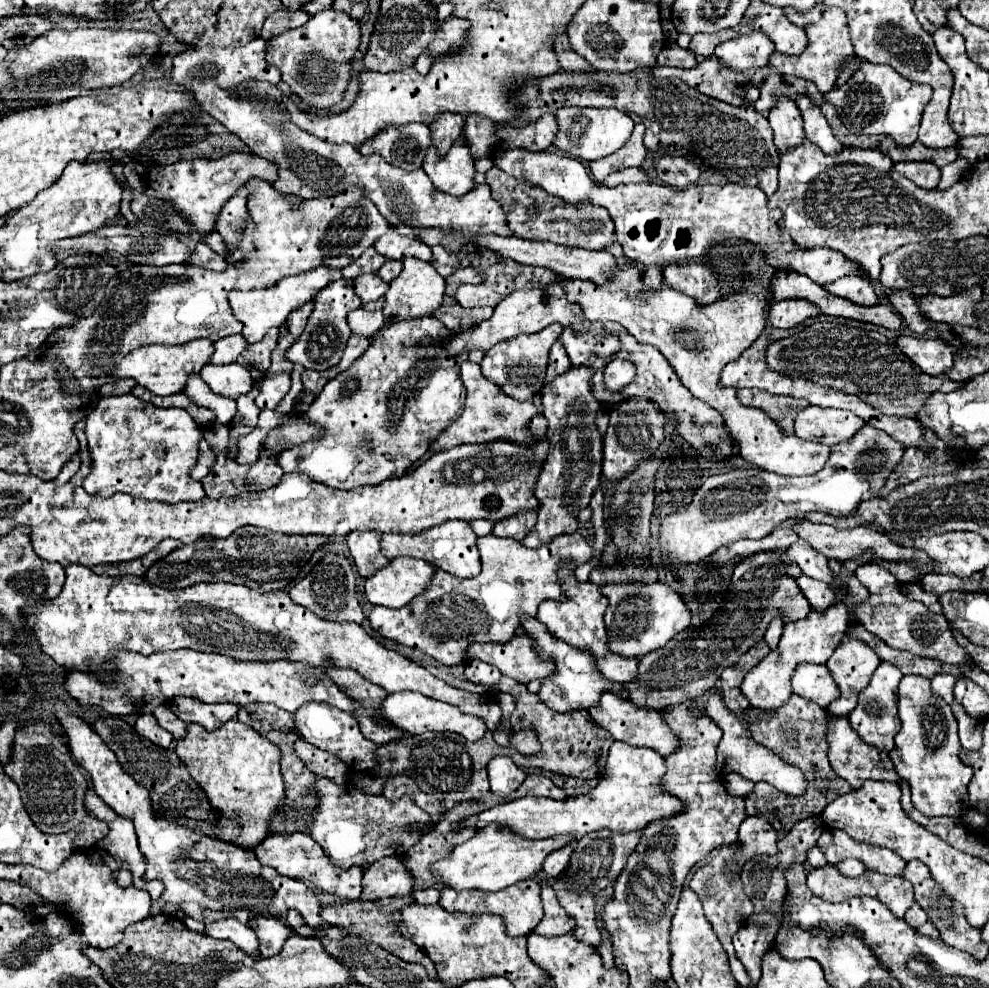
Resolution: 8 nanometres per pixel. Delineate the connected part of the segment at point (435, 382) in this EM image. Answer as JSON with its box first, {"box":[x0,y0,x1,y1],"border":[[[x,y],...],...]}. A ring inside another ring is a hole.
{"box":[278,316,468,490],"border":[[[434,316],[410,318],[404,322],[394,322],[376,334],[376,342],[368,346],[368,350],[342,374],[330,380],[320,396],[312,402],[308,410],[308,418],[312,422],[324,426],[324,436],[314,438],[314,442],[306,442],[304,446],[294,446],[284,450],[278,456],[278,464],[284,472],[302,472],[308,478],[326,484],[336,490],[352,490],[366,484],[380,484],[392,476],[404,476],[412,466],[420,462],[420,458],[428,452],[428,442],[446,430],[454,418],[462,412],[462,380],[460,380],[460,362],[468,358],[466,352],[448,358],[448,352],[440,346],[420,346],[422,338],[444,340],[446,326]],[[344,378],[358,378],[360,390],[352,396],[342,396]]]}

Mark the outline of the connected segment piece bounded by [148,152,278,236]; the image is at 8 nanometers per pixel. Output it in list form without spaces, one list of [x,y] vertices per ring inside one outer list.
[[[230,152],[218,160],[182,160],[170,166],[156,166],[148,176],[148,188],[170,196],[170,200],[182,210],[186,220],[202,234],[210,234],[216,226],[216,216],[220,214],[224,202],[246,184],[248,178],[260,176],[266,182],[276,180],[276,164],[248,154],[248,152]]]

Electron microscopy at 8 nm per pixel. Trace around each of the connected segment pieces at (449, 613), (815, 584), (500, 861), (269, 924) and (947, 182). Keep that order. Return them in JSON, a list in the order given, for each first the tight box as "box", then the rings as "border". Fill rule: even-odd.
[{"box":[368,532,592,666],"border":[[[578,532],[560,534],[558,538],[552,538],[552,542],[548,542],[548,546],[540,546],[536,550],[528,550],[522,546],[522,542],[516,542],[512,538],[498,538],[494,534],[488,534],[488,536],[478,538],[478,550],[484,560],[482,572],[478,576],[456,578],[456,576],[436,568],[430,578],[428,588],[420,596],[412,598],[412,602],[408,602],[404,608],[392,610],[392,608],[384,608],[384,606],[374,606],[368,616],[368,620],[372,618],[372,628],[380,636],[394,640],[398,644],[416,648],[446,666],[458,666],[458,664],[466,662],[466,650],[470,644],[474,644],[474,642],[502,642],[504,644],[520,628],[522,612],[534,618],[540,602],[564,600],[560,582],[558,582],[558,564],[562,560],[572,560],[570,570],[574,570],[576,566],[580,566],[592,558],[592,546]]]},{"box":[796,574,836,612],"border":[[[800,574],[800,576],[796,578],[796,582],[798,582],[800,590],[804,592],[804,596],[808,598],[808,602],[812,604],[814,610],[824,612],[828,606],[834,604],[836,594],[834,594],[834,590],[832,590],[828,584],[820,582],[820,580],[814,580],[814,578],[808,578],[808,576],[804,576],[804,574]]]},{"box":[434,826,576,890],"border":[[[486,826],[474,838],[454,848],[452,856],[434,864],[434,872],[438,874],[438,882],[444,886],[452,886],[456,890],[464,888],[480,888],[480,890],[502,890],[502,886],[512,886],[520,880],[528,880],[542,870],[544,858],[552,850],[560,850],[566,844],[576,842],[576,838],[546,838],[546,840],[530,840],[516,838],[516,834],[508,834],[508,830],[496,830],[496,826]]]},{"box":[248,916,292,958],"border":[[[256,916],[248,920],[248,926],[256,932],[258,938],[258,952],[262,958],[276,956],[284,942],[292,936],[292,930],[282,922],[282,918],[268,918],[268,916]]]},{"box":[938,156,970,190],"border":[[[958,156],[954,162],[950,162],[948,166],[944,166],[944,168],[942,168],[942,180],[940,180],[938,188],[944,190],[944,188],[952,186],[956,180],[960,180],[962,172],[964,172],[968,166],[970,166],[970,162],[968,162],[966,158],[962,158],[962,156]]]}]

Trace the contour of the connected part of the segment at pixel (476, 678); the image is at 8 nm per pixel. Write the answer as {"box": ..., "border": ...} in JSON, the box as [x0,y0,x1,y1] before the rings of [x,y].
{"box":[464,660,502,684],"border":[[[472,660],[472,662],[466,664],[464,676],[466,676],[470,682],[474,682],[474,684],[494,684],[494,682],[498,682],[498,678],[500,678],[502,674],[500,674],[500,670],[496,670],[496,668],[490,666],[490,664],[484,664],[484,662],[480,662],[480,660]]]}

